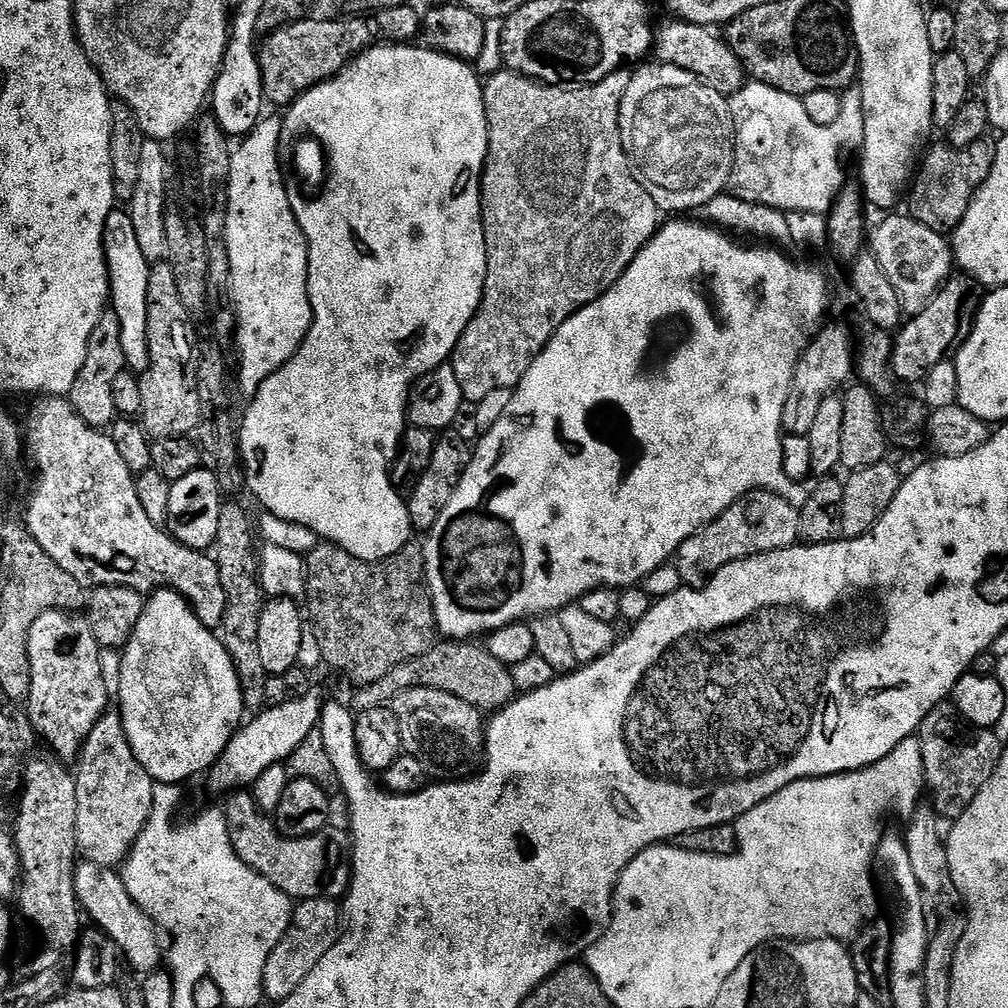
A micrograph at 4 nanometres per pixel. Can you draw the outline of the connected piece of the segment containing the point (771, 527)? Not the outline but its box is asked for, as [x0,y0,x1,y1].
[674,490,802,586]

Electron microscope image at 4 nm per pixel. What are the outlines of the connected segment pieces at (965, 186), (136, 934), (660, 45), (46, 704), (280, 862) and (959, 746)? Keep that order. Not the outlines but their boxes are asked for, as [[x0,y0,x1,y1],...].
[[910,142,996,230],[75,861,161,974],[654,18,746,90],[26,610,112,757],[226,791,349,901],[918,707,1002,818]]

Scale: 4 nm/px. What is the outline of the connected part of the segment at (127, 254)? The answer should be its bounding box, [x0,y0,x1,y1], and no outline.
[105,210,150,374]

